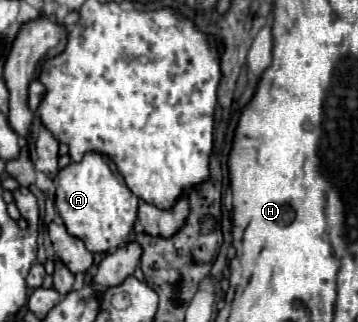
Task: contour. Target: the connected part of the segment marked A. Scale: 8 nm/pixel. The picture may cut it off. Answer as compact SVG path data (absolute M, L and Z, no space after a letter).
M88 152L82 162L72 162L56 176L55 202L68 234L80 238L90 252L110 252L128 242L138 214L138 198L112 172L98 152Z

